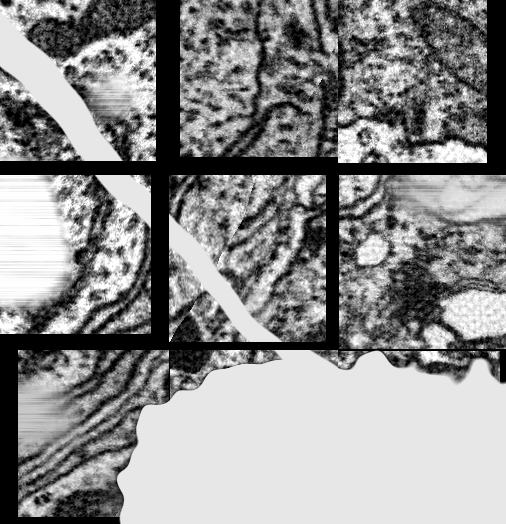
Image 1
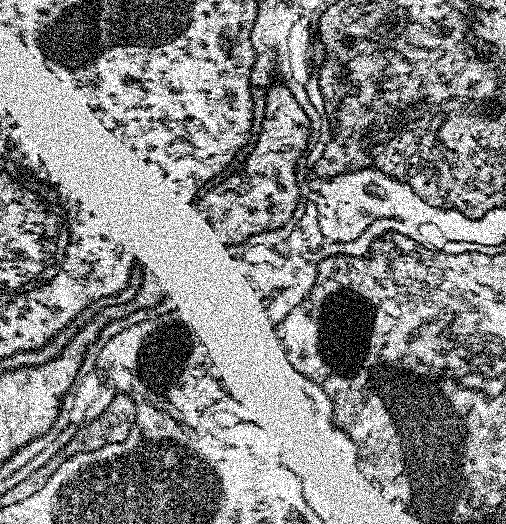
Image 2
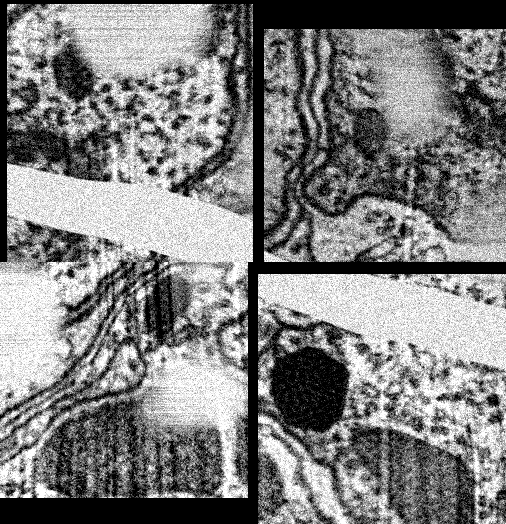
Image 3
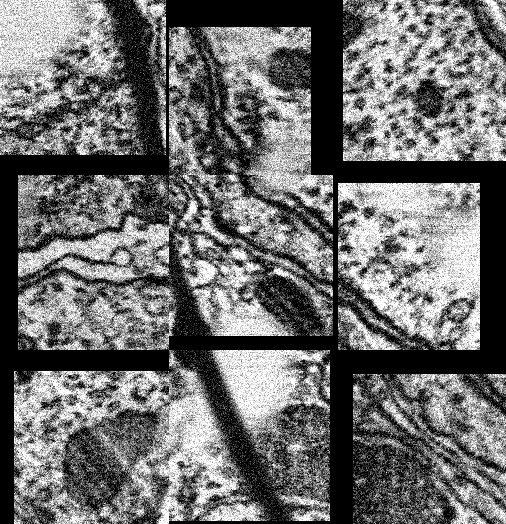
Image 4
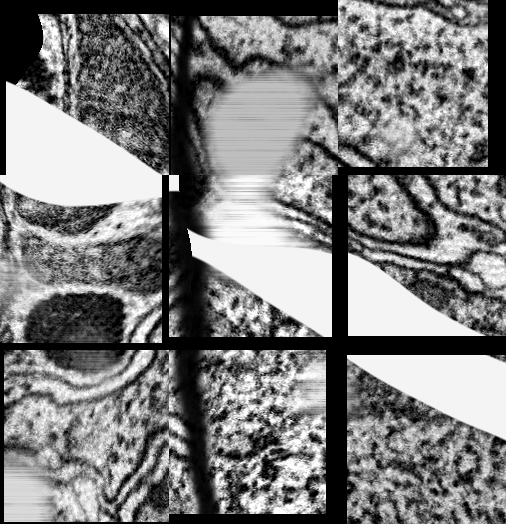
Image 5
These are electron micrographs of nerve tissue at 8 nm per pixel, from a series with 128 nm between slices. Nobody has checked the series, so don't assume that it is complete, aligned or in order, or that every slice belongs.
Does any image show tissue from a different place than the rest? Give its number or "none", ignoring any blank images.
none

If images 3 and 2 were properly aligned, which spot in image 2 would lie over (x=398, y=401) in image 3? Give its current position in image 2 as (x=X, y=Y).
(x=437, y=337)

